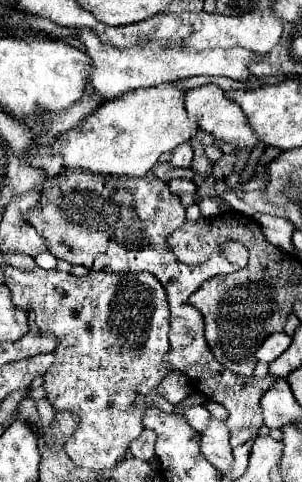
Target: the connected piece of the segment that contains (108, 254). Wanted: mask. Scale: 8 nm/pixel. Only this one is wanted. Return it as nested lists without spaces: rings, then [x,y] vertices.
[[[64,168],[52,184],[42,192],[38,204],[24,216],[28,224],[46,240],[50,254],[56,260],[70,262],[74,266],[86,266],[90,270],[104,270],[116,274],[150,272],[166,288],[168,304],[172,312],[170,320],[170,352],[164,362],[170,370],[186,374],[200,394],[222,404],[230,418],[230,442],[232,448],[246,444],[258,436],[258,428],[264,426],[260,400],[276,384],[276,376],[266,378],[242,378],[214,358],[204,338],[202,314],[190,306],[188,298],[202,282],[218,274],[232,274],[246,268],[248,248],[242,242],[228,240],[214,251],[209,259],[198,266],[186,266],[174,258],[168,236],[184,224],[186,210],[180,198],[174,196],[166,182],[148,174],[146,178],[106,178],[102,174],[90,174],[86,170]]]

